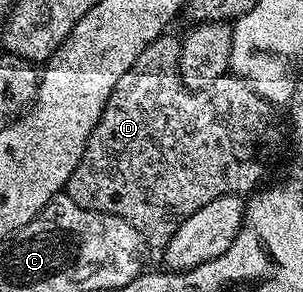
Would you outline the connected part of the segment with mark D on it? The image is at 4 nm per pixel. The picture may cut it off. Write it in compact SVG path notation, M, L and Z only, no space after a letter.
M170 33L159 35L156 41L152 41L146 46L144 53L140 53L140 57L136 57L132 69L128 69L128 73L124 73L124 77L120 77L120 81L116 81L116 89L112 89L112 97L108 97L108 105L104 105L104 113L100 117L96 129L92 129L92 137L88 137L84 157L80 161L80 165L76 165L72 177L66 183L64 192L69 199L76 201L76 205L80 205L84 209L99 211L105 215L120 217L124 221L128 221L128 225L132 225L132 229L136 229L136 233L140 233L143 244L147 248L166 248L168 241L172 241L172 233L176 233L176 229L180 229L180 225L184 225L184 221L188 221L188 217L192 217L192 213L196 213L196 209L204 209L204 205L208 205L208 201L216 201L216 197L225 195L253 192L263 182L261 179L262 174L266 171L266 162L270 159L270 147L274 147L278 143L278 119L274 116L275 104L260 97L260 93L256 93L250 83L245 83L239 75L233 73L216 77L216 81L212 81L212 85L208 85L204 89L189 91L182 83L178 72L178 54L181 48L181 42L177 38L173 39Z

